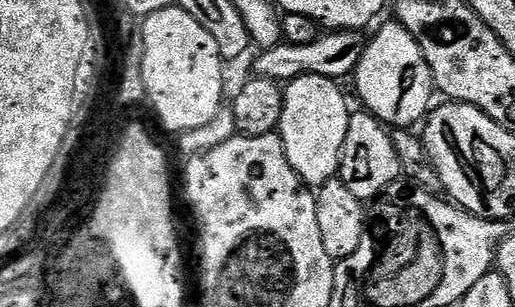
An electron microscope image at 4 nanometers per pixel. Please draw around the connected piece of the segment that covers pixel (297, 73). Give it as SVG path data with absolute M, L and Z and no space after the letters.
M331 29L320 34L302 45L282 41L273 47L263 48L259 52L260 56L252 63L251 74L257 79L269 79L281 85L287 85L303 75L317 75L318 77L344 81L347 75L349 78L355 72L360 63L366 46L365 36L360 31L334 31Z

